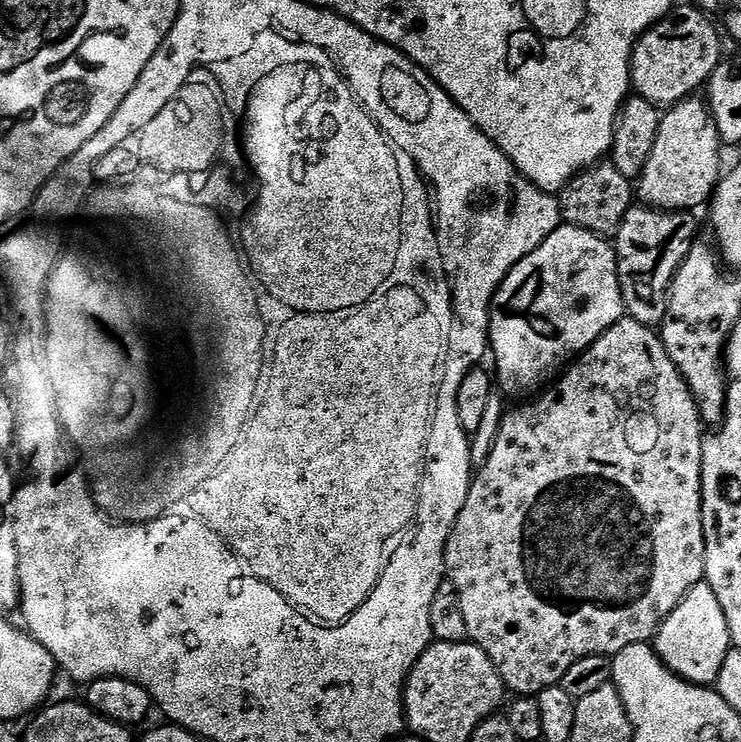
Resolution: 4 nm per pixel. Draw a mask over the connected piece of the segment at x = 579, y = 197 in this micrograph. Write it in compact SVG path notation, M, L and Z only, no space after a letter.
M597 162L572 177L570 183L560 189L558 199L564 224L573 224L576 228L585 228L587 232L608 238L634 206L634 184L611 162Z

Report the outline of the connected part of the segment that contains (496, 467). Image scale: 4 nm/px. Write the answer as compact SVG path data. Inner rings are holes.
M622 318L618 322L614 322L614 326L610 326L610 330L603 332L585 352L581 352L575 360L567 365L566 371L551 387L524 403L528 402L529 404L524 404L521 408L514 409L513 412L512 409L505 411L504 420L500 423L498 430L498 438L494 438L494 450L490 450L490 458L486 458L486 462L479 465L478 471L473 475L470 494L466 494L466 506L462 506L462 514L458 514L458 522L454 522L444 559L447 579L458 590L458 598L462 602L462 615L466 618L468 640L477 644L482 650L486 650L486 654L496 663L496 668L500 671L505 689L509 693L516 692L512 694L517 697L537 697L542 690L557 687L561 678L566 674L566 670L570 670L570 666L574 666L574 662L578 662L578 658L590 658L594 654L614 657L622 650L626 650L626 646L649 643L655 637L665 618L674 610L674 606L678 606L678 602L682 602L682 598L686 598L686 594L695 584L704 580L704 563L706 562L706 538L702 526L702 458L704 457L706 425L700 418L698 406L678 370L678 366L674 366L670 354L666 354L666 346L660 341L660 333L655 327L631 318Z

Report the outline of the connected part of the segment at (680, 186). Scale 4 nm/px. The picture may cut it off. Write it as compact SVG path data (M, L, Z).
M700 98L681 100L661 115L654 151L650 153L650 162L646 162L646 170L638 181L641 205L659 208L662 212L687 212L711 201L722 175L722 141L707 103L696 99Z

